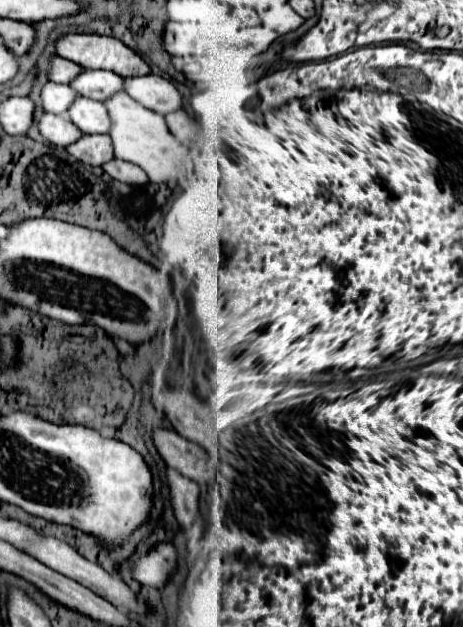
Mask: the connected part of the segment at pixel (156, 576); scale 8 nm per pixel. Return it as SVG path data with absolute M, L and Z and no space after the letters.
M157 543L139 557L133 565L133 579L139 581L141 585L151 585L151 587L163 587L167 577L175 571L177 565L177 553L171 543Z

